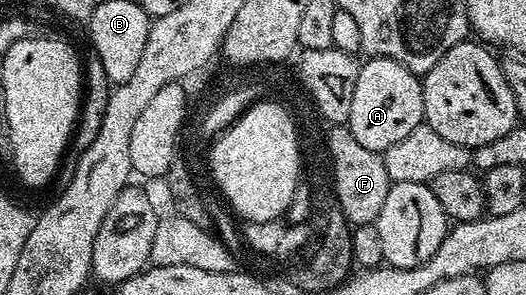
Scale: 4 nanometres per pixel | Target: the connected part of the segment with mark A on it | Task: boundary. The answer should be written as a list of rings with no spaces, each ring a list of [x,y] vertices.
[[[369,57],[361,63],[347,124],[359,145],[383,153],[391,145],[395,145],[395,141],[403,141],[403,137],[407,137],[411,129],[420,125],[424,117],[423,89],[418,76],[399,65],[399,61]]]

